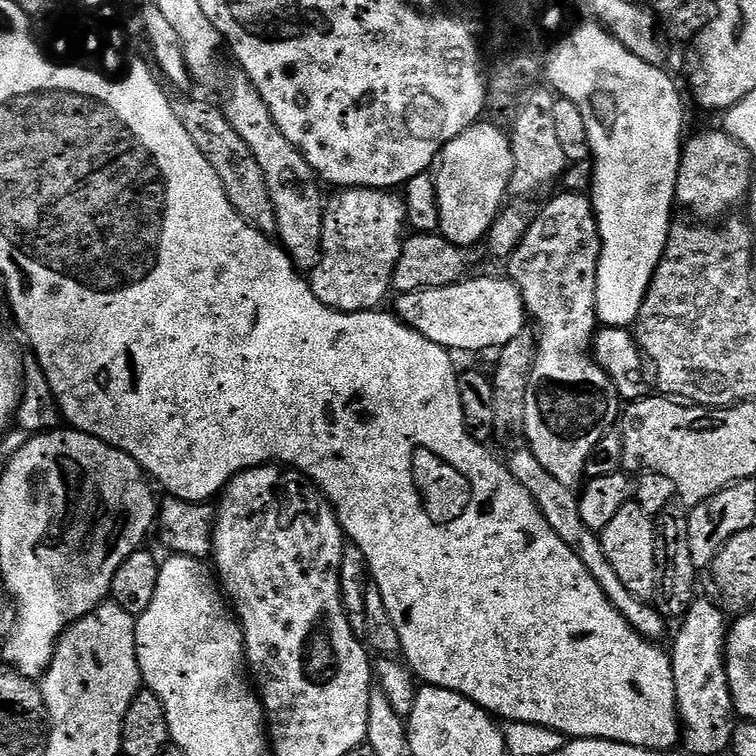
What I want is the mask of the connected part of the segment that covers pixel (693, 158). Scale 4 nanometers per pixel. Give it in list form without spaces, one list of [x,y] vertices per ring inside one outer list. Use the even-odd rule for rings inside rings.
[[[723,130],[717,132],[704,132],[689,139],[683,145],[680,157],[680,169],[678,170],[678,182],[676,183],[675,203],[693,212],[695,219],[700,222],[716,222],[725,214],[731,213],[735,204],[743,205],[748,195],[748,188],[754,182],[752,176],[753,157],[749,156],[746,149],[734,138],[730,138]]]

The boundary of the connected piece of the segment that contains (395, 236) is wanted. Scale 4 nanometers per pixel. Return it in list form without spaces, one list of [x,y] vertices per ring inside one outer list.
[[[345,188],[335,193],[337,196],[331,197],[330,203],[327,205],[324,214],[324,225],[322,226],[322,258],[318,262],[318,266],[310,274],[310,283],[314,294],[326,306],[330,306],[339,312],[370,312],[381,307],[380,304],[388,296],[388,291],[391,293],[394,288],[394,277],[396,274],[396,267],[398,266],[398,258],[400,252],[404,249],[404,241],[406,239],[406,221],[408,215],[404,209],[403,199],[395,191],[381,190],[378,188]]]

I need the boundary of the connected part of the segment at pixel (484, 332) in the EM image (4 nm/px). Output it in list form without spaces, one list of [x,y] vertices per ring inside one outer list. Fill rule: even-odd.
[[[480,276],[477,280],[472,279],[465,278],[460,283],[450,286],[401,292],[395,297],[397,299],[396,308],[394,307],[395,315],[399,316],[403,324],[408,324],[414,330],[418,330],[422,338],[430,338],[430,342],[447,348],[453,353],[484,352],[487,348],[499,350],[506,342],[510,342],[510,338],[522,334],[522,330],[526,327],[529,314],[524,308],[524,298],[513,280],[507,278],[491,280],[488,276]]]

